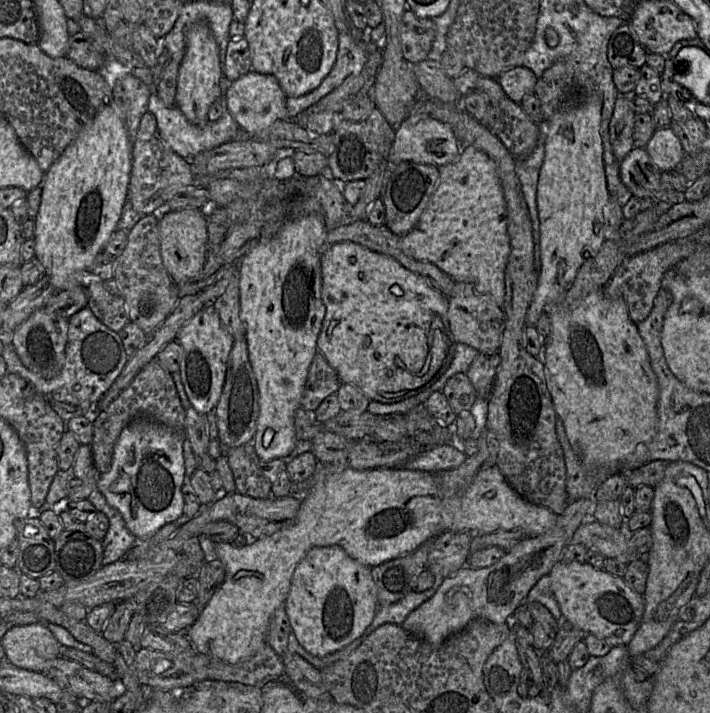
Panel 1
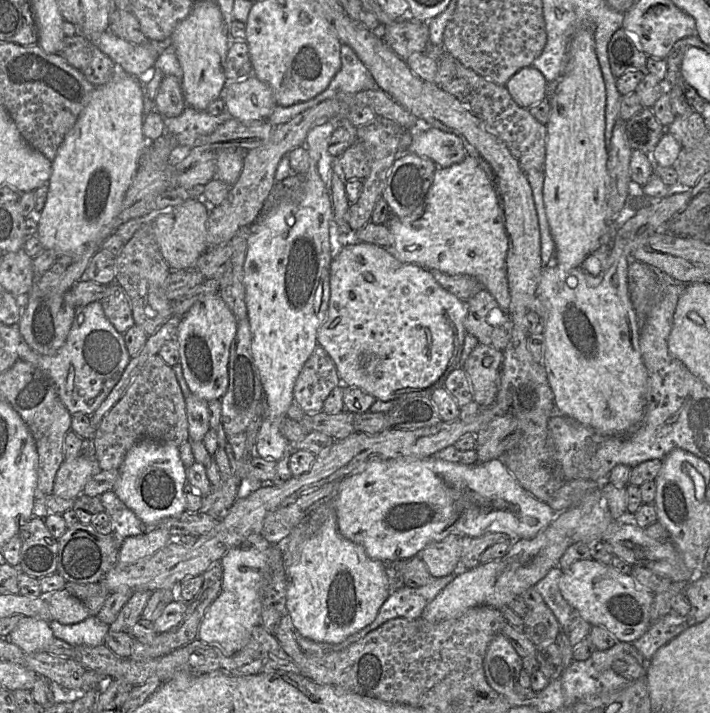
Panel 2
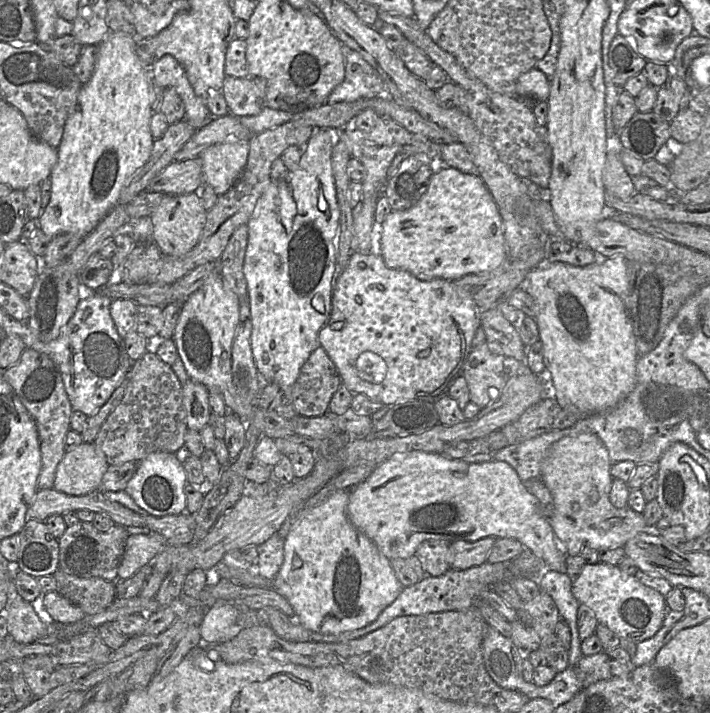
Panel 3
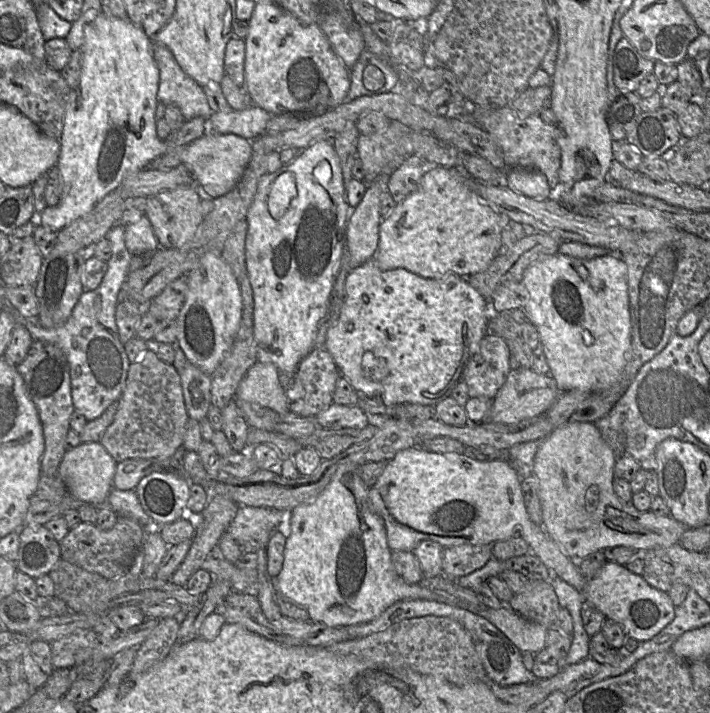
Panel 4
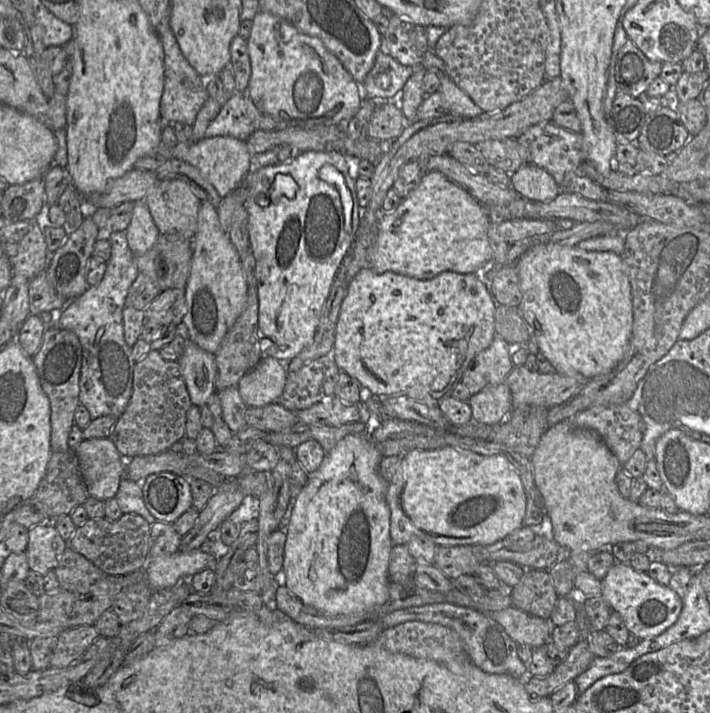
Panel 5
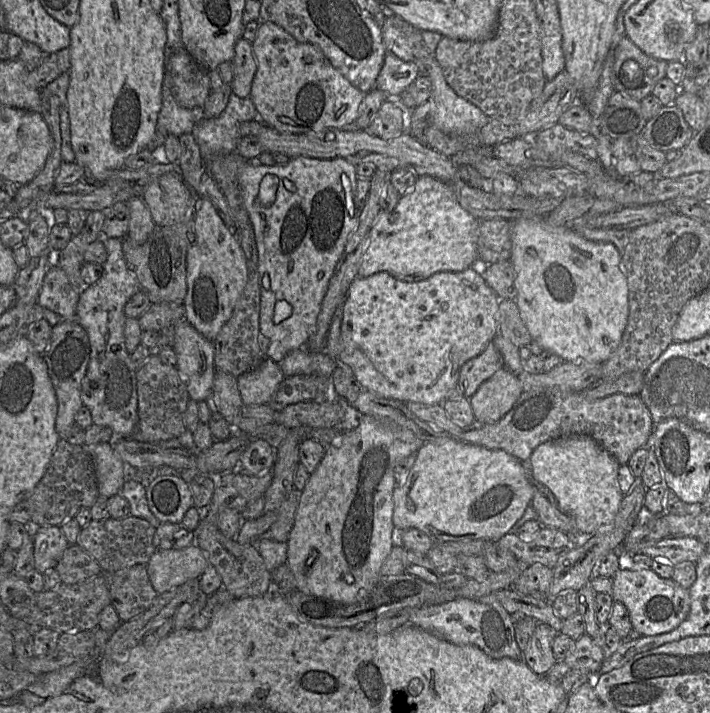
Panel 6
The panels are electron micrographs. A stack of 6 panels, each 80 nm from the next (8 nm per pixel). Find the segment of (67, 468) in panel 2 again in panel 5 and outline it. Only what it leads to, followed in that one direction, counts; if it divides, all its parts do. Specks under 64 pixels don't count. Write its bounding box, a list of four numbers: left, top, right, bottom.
[74,438,126,502]

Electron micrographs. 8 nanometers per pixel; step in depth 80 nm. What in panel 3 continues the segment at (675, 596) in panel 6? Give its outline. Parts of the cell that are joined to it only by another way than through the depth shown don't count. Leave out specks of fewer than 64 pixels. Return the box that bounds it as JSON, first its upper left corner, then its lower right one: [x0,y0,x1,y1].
[572,562,667,643]

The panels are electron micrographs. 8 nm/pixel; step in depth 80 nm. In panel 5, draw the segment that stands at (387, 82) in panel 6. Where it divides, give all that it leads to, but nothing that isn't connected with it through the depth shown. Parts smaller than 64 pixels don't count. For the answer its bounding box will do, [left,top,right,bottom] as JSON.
[364,49,414,101]

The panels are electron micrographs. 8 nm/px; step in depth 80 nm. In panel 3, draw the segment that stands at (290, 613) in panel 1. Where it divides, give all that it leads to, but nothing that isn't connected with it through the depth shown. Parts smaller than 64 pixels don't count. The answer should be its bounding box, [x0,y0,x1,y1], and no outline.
[270,490,403,634]

